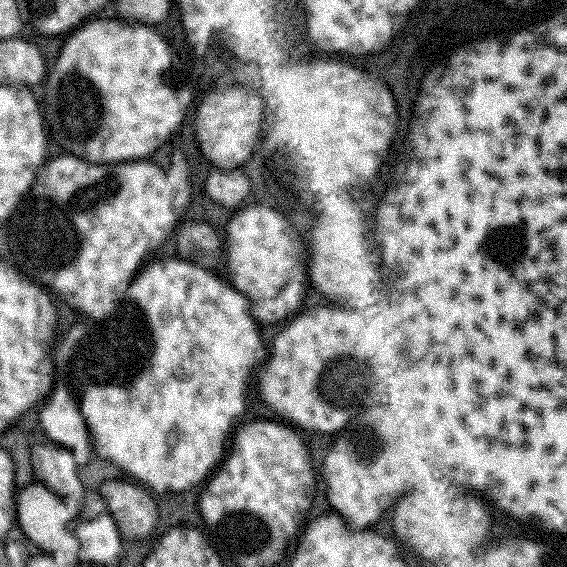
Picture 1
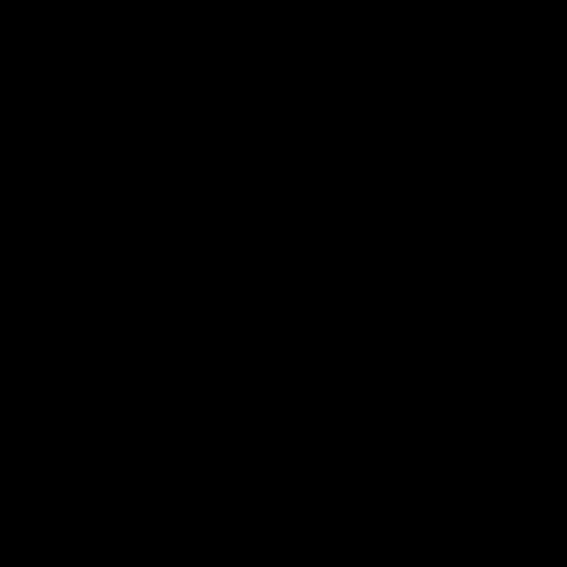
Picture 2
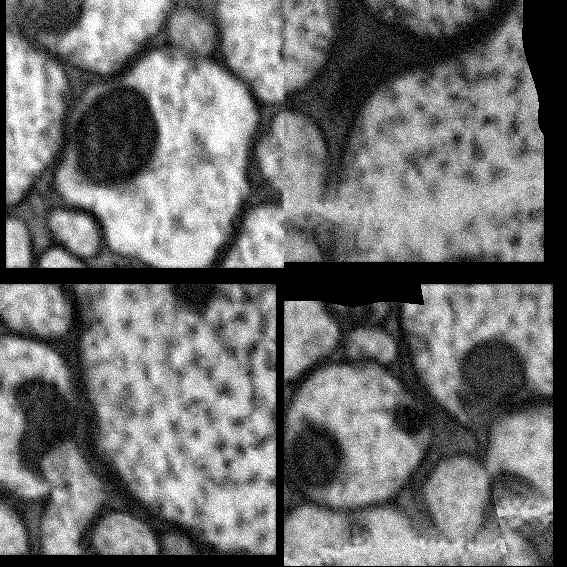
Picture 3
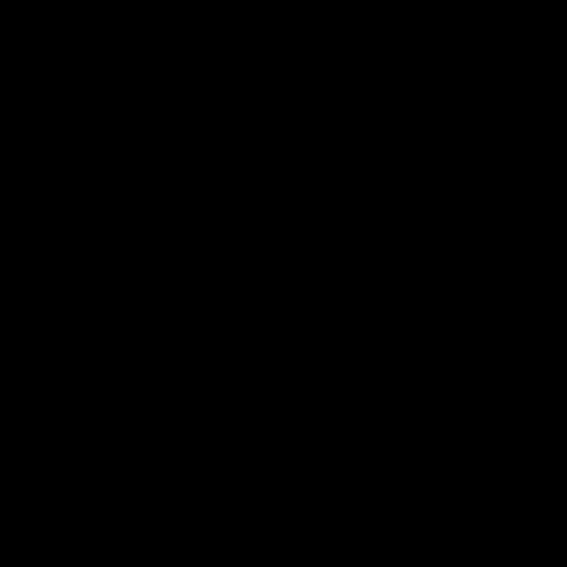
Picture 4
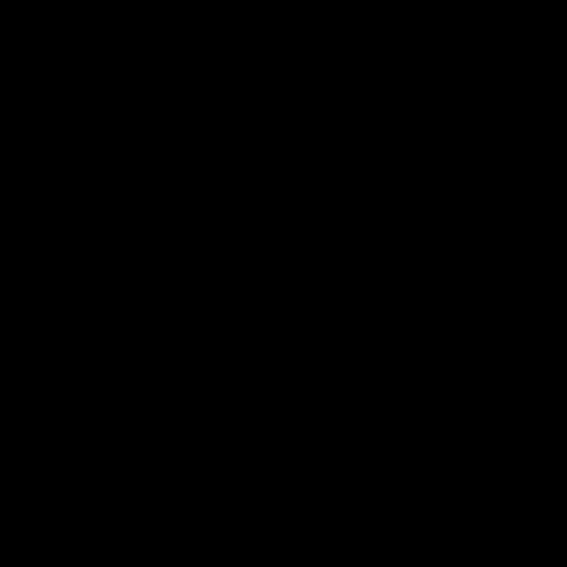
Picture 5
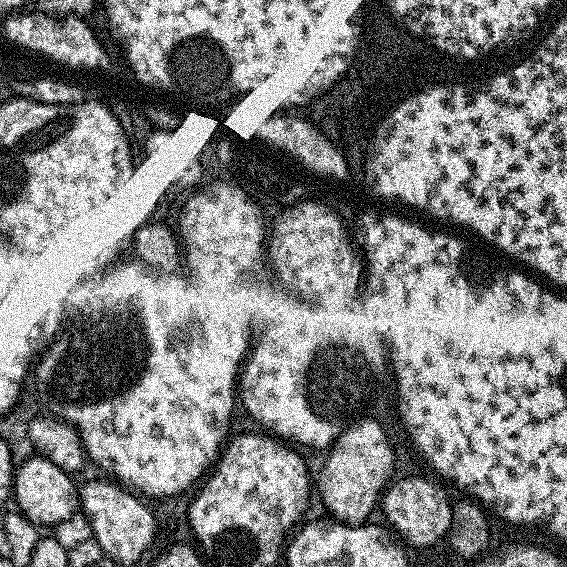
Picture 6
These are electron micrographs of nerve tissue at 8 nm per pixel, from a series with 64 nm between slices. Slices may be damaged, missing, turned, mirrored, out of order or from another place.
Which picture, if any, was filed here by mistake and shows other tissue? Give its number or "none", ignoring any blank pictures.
none

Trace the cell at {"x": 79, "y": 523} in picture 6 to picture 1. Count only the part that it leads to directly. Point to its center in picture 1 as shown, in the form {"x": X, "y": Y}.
{"x": 93, "y": 507}

